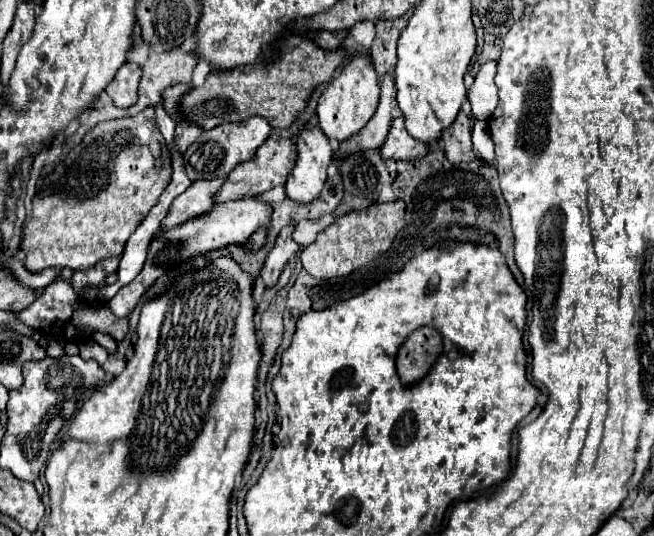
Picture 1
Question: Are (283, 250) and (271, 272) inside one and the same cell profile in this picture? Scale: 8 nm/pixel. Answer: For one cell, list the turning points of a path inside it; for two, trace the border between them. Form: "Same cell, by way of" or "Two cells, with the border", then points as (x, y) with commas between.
Same cell, by way of (268, 270)

